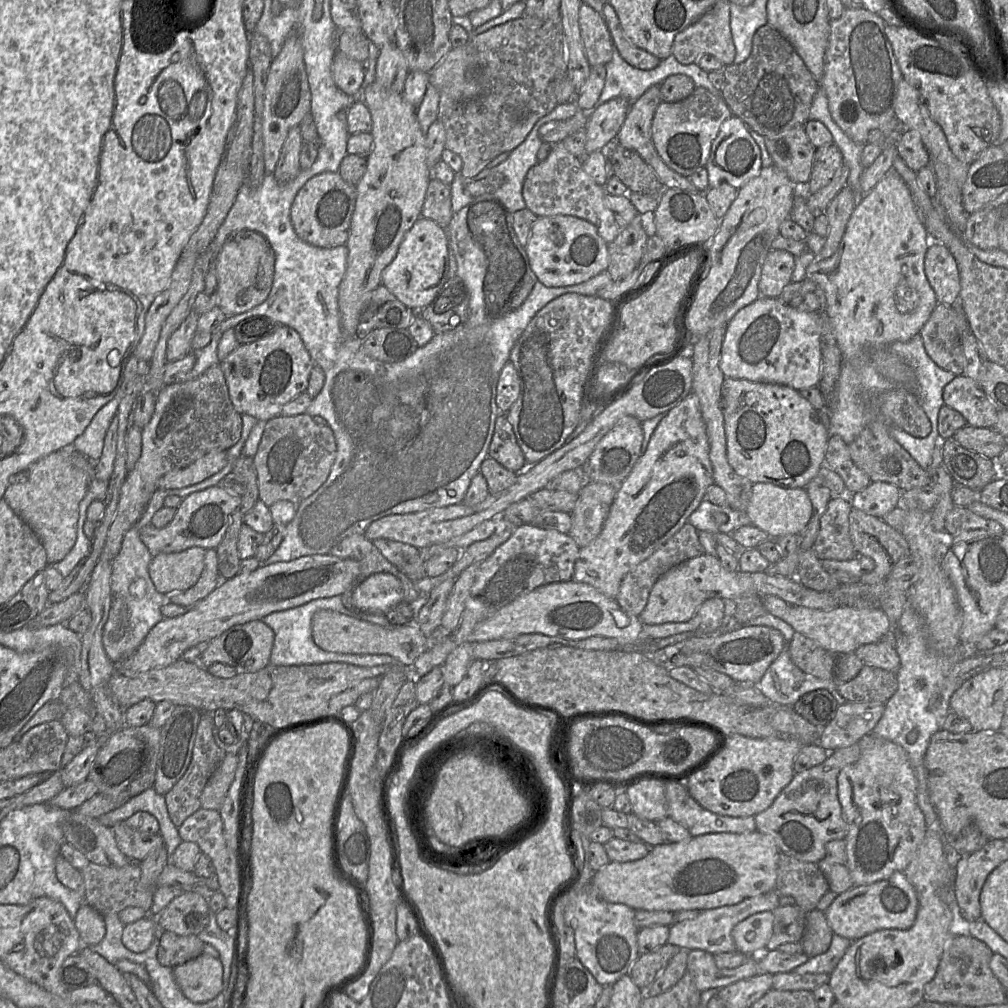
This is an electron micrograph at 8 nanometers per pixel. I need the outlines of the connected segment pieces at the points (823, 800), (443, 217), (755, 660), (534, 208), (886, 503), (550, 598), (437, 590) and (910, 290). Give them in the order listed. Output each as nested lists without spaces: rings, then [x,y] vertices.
[[[859,744],[829,752],[827,759],[810,769],[796,772],[773,803],[756,814],[756,830],[771,836],[780,853],[803,862],[818,863],[825,858],[825,845],[831,840],[844,839],[848,824],[838,799],[837,778],[841,769],[854,764],[861,755]]]
[[[432,177],[426,190],[421,215],[447,229],[453,214],[450,185]]]
[[[739,626],[727,633],[693,636],[653,650],[652,661],[665,669],[679,666],[710,667],[731,677],[736,683],[757,684],[785,645],[782,633],[768,626]]]
[[[561,143],[552,146],[548,157],[531,167],[524,180],[522,195],[526,208],[537,217],[571,215],[593,224],[599,236],[611,243],[619,234],[614,215],[604,204],[604,187],[598,185],[582,167],[582,159],[566,151]]]
[[[871,482],[865,489],[848,495],[852,507],[879,519],[897,507],[901,490],[887,482]]]
[[[570,580],[545,584],[518,596],[491,617],[478,622],[466,641],[476,643],[521,634],[543,634],[569,640],[601,636],[617,639],[620,643],[633,643],[642,626],[640,618],[621,608],[615,599],[608,598],[591,585]]]
[[[448,579],[430,591],[427,603],[417,617],[417,624],[424,635],[430,637],[432,632],[441,625],[449,595],[456,579]]]
[[[892,169],[858,200],[836,252],[827,259],[815,257],[807,266],[806,278],[815,282],[823,295],[823,309],[831,322],[842,361],[857,364],[872,349],[907,342],[920,333],[938,303],[924,272],[930,242],[909,188]]]

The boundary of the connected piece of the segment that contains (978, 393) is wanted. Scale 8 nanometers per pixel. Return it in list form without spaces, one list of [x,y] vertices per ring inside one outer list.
[[[965,375],[956,376],[943,389],[944,404],[963,415],[974,427],[994,428],[998,409],[981,386]]]

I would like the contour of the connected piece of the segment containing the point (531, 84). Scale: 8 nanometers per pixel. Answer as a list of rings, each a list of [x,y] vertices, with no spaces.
[[[521,16],[472,35],[465,45],[469,65],[464,77],[456,77],[453,85],[447,86],[450,95],[440,93],[438,119],[446,132],[445,148],[461,157],[459,173],[465,179],[471,179],[499,154],[514,150],[525,140],[537,120],[559,104],[555,96],[555,82],[567,75],[567,54],[560,16],[550,19]]]

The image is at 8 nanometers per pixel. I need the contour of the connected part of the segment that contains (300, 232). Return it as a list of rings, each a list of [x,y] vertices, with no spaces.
[[[322,172],[310,178],[297,192],[290,219],[298,237],[316,247],[345,245],[357,197],[356,185],[346,182],[338,172]]]

